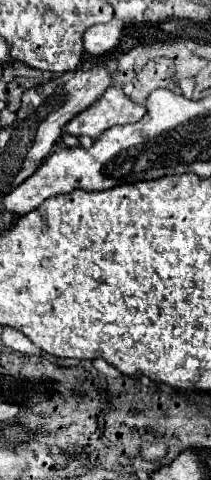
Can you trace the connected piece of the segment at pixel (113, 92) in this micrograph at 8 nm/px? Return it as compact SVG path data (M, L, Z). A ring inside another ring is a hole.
M110 86L102 98L98 98L90 108L86 108L86 112L80 112L78 116L74 116L74 120L70 120L66 124L66 132L72 134L72 136L92 136L92 138L98 138L106 128L110 126L116 126L116 124L130 124L130 122L136 122L144 116L144 108L140 104L134 104L124 92L120 86Z

